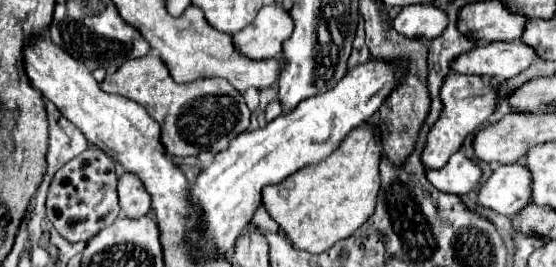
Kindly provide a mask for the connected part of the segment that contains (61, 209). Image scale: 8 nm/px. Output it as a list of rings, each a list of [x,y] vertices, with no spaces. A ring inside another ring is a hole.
[[[86,150],[86,154],[66,162],[50,182],[46,212],[54,228],[70,242],[90,240],[102,228],[110,226],[120,212],[114,160],[108,154],[102,154],[102,150]]]

